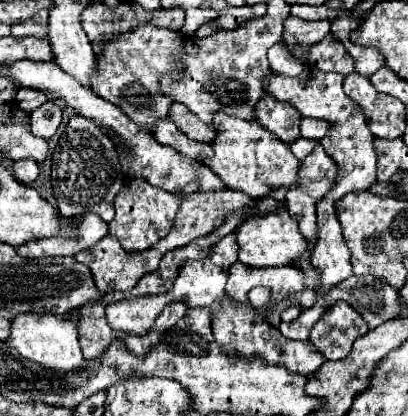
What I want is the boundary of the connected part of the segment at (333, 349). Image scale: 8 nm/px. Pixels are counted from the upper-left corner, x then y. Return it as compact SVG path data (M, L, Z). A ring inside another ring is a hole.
M340 301L312 327L310 339L328 361L336 361L344 359L350 353L352 343L366 331L368 325L364 319L348 303Z

